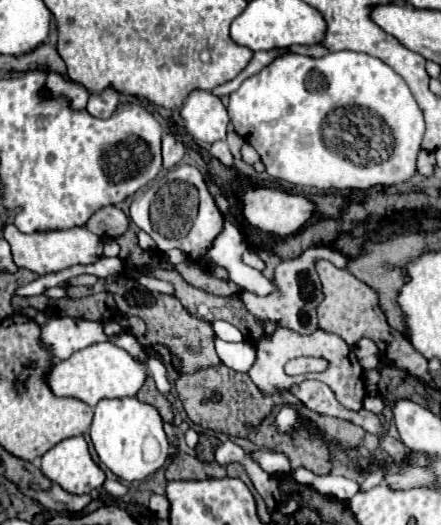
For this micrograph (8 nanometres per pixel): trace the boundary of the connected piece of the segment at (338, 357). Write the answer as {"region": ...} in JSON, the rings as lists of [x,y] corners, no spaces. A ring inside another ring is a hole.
{"region":[[[277,329],[273,337],[261,337],[255,343],[255,347],[257,347],[257,361],[247,375],[253,379],[253,383],[263,393],[263,397],[271,397],[277,391],[287,391],[289,387],[293,387],[295,383],[301,383],[305,379],[319,379],[325,385],[329,385],[329,389],[335,393],[337,401],[345,409],[359,411],[363,407],[363,399],[365,399],[363,367],[355,355],[355,349],[351,345],[347,345],[341,337],[335,337],[325,331],[315,331],[315,333],[311,333],[311,337],[299,337],[297,333],[291,333],[287,329]],[[289,357],[323,357],[329,363],[329,367],[321,373],[307,373],[307,375],[299,375],[299,377],[289,377],[283,371]]]}

